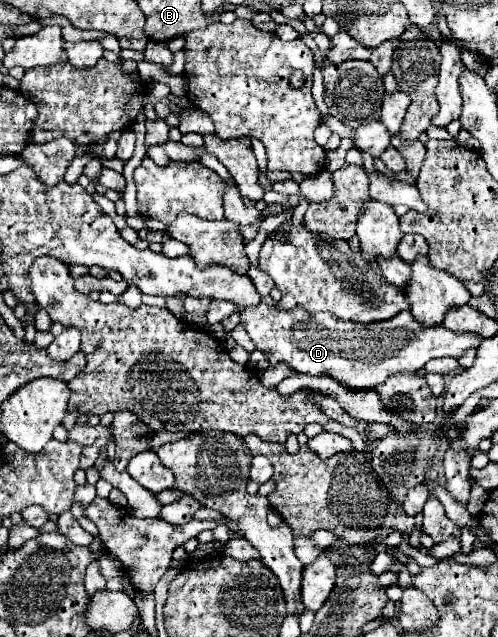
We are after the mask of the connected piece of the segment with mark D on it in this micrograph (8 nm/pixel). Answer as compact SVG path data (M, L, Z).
M261 302L259 306L241 310L241 324L271 366L283 362L299 374L333 376L333 380L339 380L339 384L355 392L373 390L397 372L417 372L433 358L461 356L481 342L475 334L455 334L445 326L425 328L409 310L399 312L399 316L393 316L391 320L355 324L339 320L329 312L309 314L301 308L281 310Z

